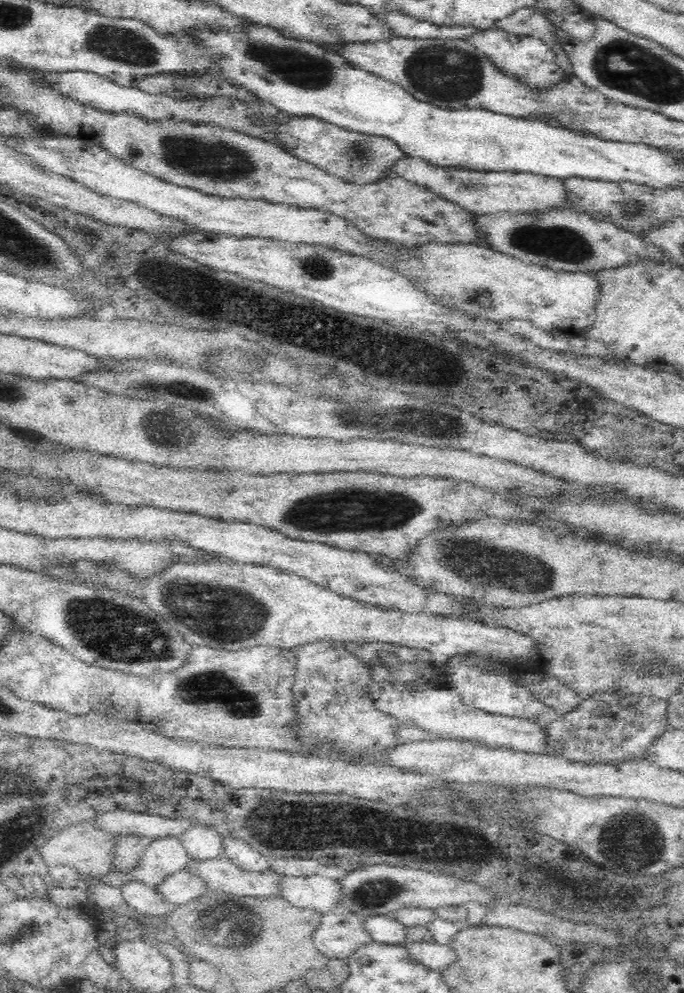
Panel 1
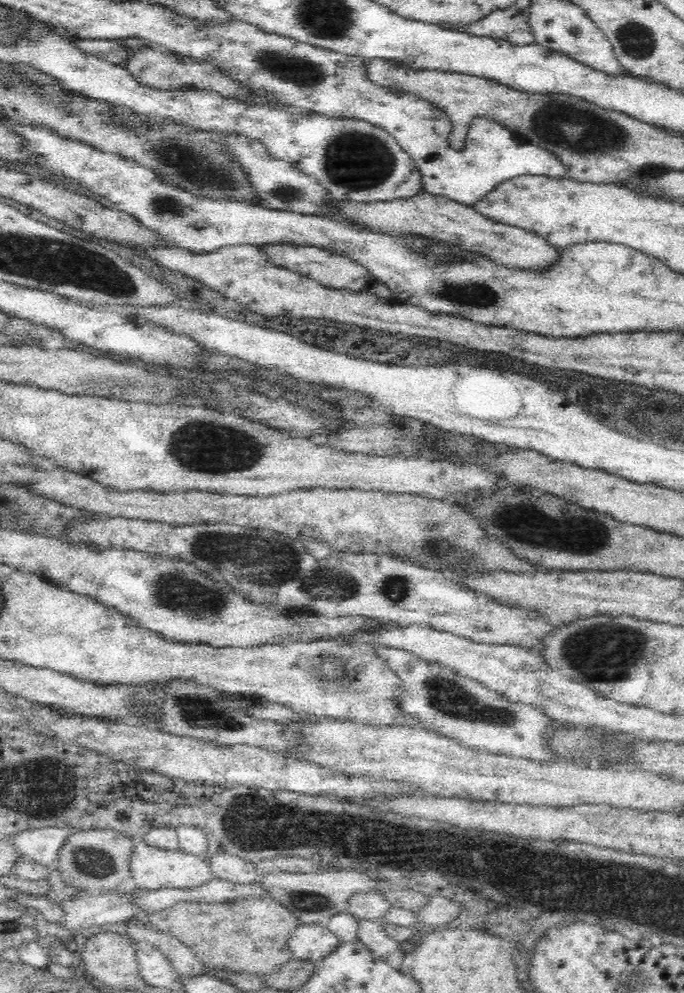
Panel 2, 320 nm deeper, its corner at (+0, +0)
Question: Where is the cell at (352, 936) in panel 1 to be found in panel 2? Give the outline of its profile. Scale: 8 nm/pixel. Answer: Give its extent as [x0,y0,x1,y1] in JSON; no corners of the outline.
[288,923,344,961]

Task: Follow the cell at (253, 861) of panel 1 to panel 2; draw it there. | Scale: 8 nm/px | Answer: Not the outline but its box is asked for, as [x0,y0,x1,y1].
[208,852,259,882]

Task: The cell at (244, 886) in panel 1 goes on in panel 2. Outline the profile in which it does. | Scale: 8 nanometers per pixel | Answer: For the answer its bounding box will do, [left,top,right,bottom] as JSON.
[130,843,214,889]

